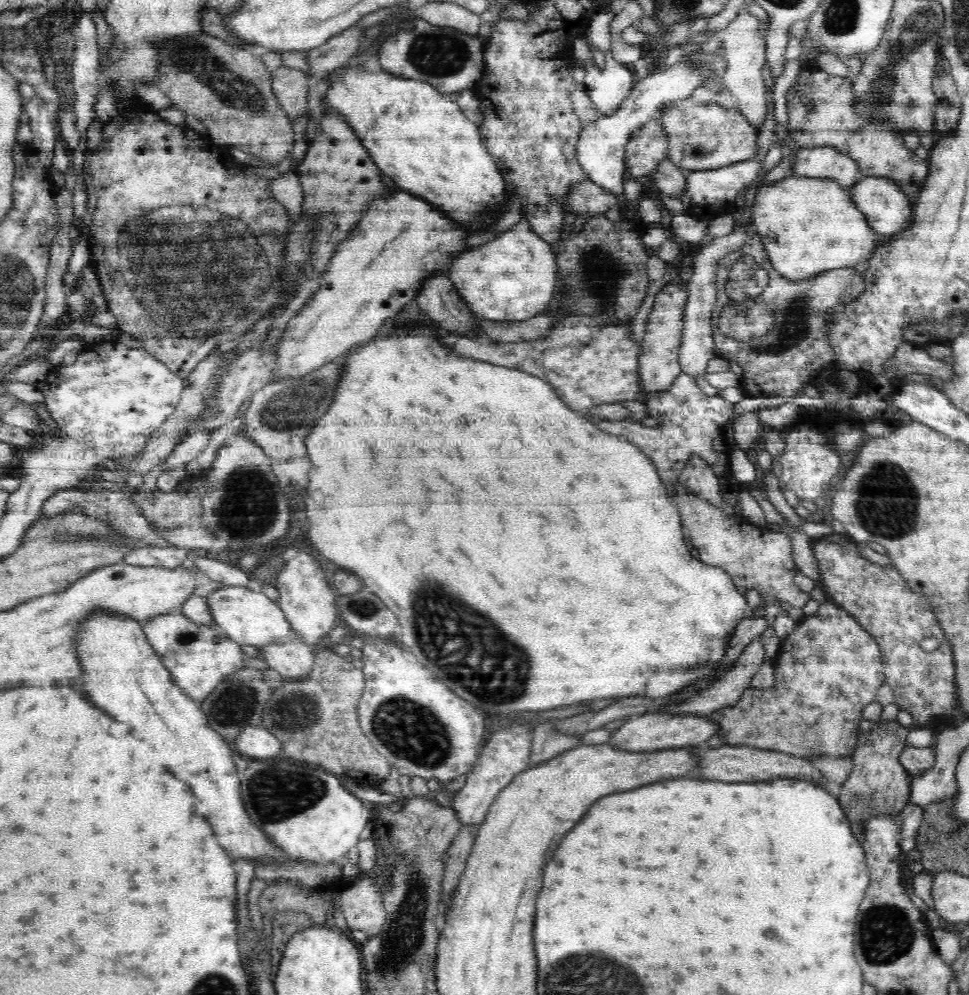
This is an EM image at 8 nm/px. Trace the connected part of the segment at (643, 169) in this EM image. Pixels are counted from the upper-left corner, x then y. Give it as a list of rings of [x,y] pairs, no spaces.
[[[656,118],[637,128],[627,141],[625,174],[637,178],[653,174],[659,161],[668,157],[667,136]]]

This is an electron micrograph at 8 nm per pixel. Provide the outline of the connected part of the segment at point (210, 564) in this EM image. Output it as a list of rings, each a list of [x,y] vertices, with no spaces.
[[[193,551],[194,566],[206,573],[210,580],[221,582],[226,585],[244,585],[250,582],[248,574],[239,567],[233,567],[217,558],[204,558],[200,553]]]

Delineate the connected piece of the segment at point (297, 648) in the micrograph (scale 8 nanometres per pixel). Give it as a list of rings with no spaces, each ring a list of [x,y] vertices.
[[[300,640],[268,644],[259,649],[260,657],[280,676],[302,676],[314,664],[315,648]]]

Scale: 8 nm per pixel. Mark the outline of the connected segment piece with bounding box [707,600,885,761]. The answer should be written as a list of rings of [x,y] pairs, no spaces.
[[[826,600],[821,603],[818,610],[813,615],[805,616],[800,622],[795,625],[794,630],[786,636],[780,638],[779,653],[777,659],[774,660],[775,665],[775,683],[770,689],[756,690],[755,688],[748,687],[743,695],[733,704],[714,712],[711,712],[707,718],[709,722],[714,722],[718,731],[715,733],[725,742],[726,745],[759,748],[760,750],[783,752],[798,758],[804,758],[810,761],[812,756],[848,756],[854,752],[855,746],[862,734],[858,733],[858,727],[862,722],[862,710],[876,698],[876,692],[882,684],[885,683],[884,675],[884,653],[881,645],[879,645],[875,637],[862,626],[856,618],[850,616],[844,608],[837,606],[836,603]]]

